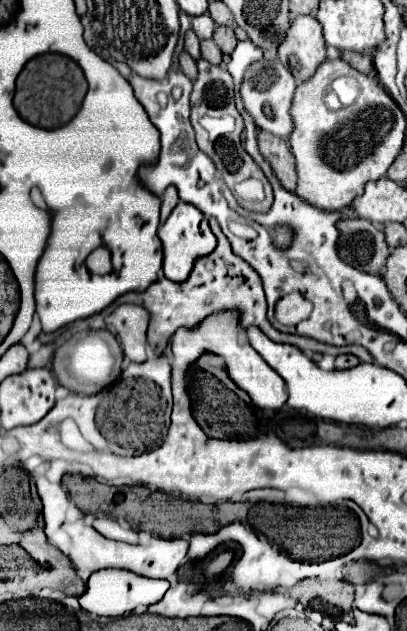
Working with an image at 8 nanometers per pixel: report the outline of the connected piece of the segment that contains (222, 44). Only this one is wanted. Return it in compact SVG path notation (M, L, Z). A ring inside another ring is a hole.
M216 27L214 41L226 55L230 55L236 49L236 45L238 45L238 39L236 39L232 27Z

